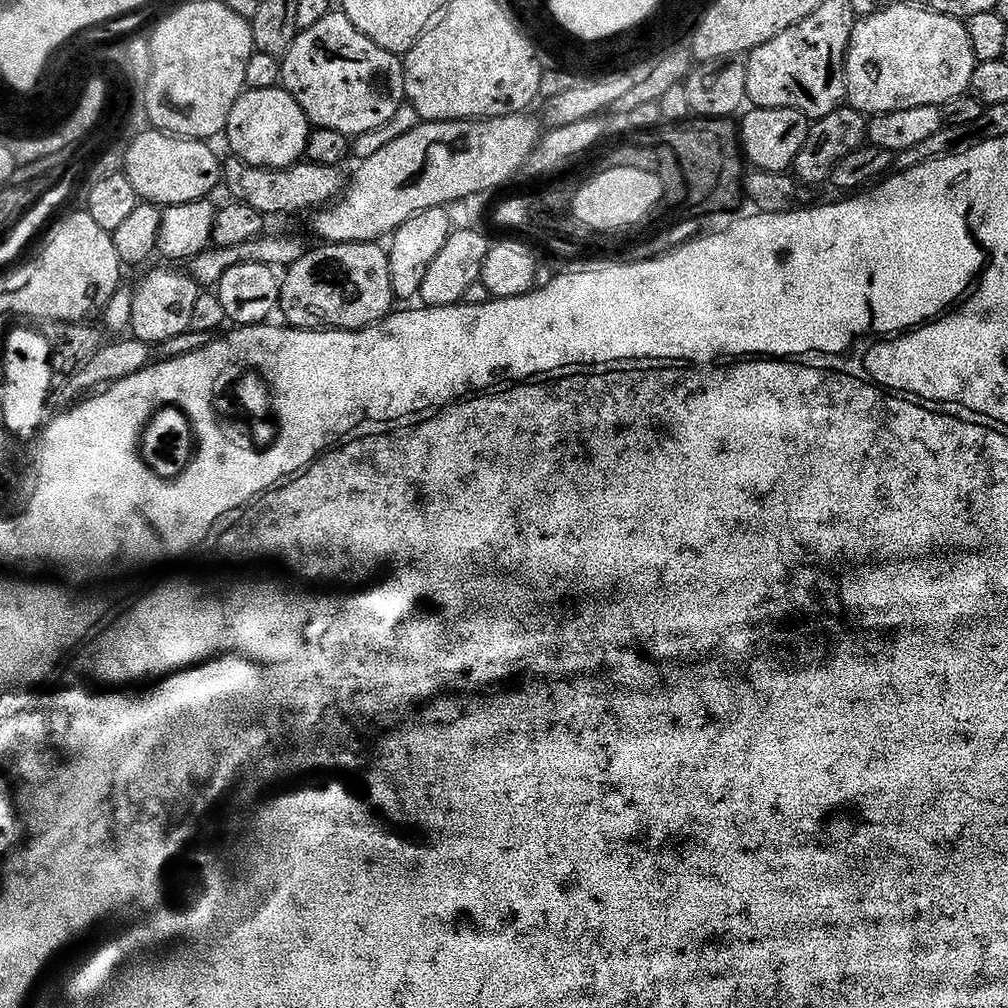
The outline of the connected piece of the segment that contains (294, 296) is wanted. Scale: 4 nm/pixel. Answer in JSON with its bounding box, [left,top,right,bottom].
[279,242,394,332]

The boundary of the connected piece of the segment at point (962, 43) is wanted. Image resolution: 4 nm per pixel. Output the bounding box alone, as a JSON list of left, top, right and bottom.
[844,2,977,117]

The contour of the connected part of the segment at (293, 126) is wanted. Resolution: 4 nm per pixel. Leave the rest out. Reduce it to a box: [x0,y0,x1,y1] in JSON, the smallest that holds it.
[226,87,310,168]

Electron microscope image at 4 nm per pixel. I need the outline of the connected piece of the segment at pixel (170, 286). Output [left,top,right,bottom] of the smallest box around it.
[129,266,200,344]

